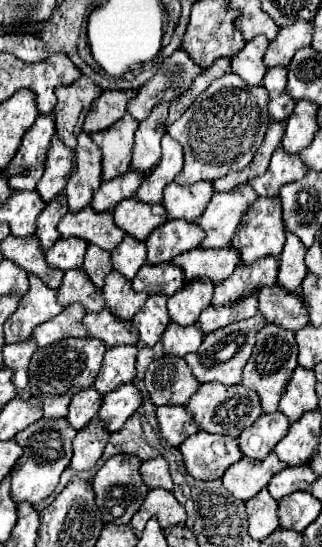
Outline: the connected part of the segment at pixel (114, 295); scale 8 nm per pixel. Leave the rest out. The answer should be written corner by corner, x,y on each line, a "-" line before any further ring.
112,270
106,276
102,294
104,294
108,310
114,316
120,316
124,320
132,320
134,314
142,308
144,300
148,298
146,292
134,292
132,282
126,280
118,270

